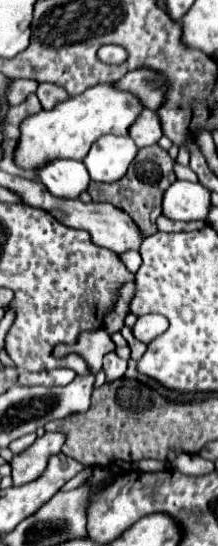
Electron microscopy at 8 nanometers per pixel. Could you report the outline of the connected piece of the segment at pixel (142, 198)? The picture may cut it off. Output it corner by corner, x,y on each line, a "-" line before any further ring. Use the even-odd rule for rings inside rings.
154,144
154,146
148,146
148,148
142,148
136,154
134,164
128,168
126,176
120,182
116,182
116,184
90,182
88,194
92,196
94,202
110,202
110,204
126,210
134,218
134,222
140,226
142,232
154,234
154,232
158,232
156,218
162,214
162,196
164,196
166,188
174,182
176,182
174,160
170,158
170,154
166,150
162,150
158,144
-
138,178
140,178
140,184
138,184
-
136,184
140,188
136,188
-
124,194
128,194
128,196
124,196

